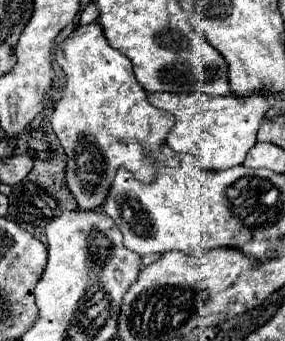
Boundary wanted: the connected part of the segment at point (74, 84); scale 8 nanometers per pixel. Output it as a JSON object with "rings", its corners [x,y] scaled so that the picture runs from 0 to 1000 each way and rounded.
{"rings":[[[347,65],[270,76],[249,94],[249,106],[235,106],[200,135],[193,170],[207,194],[221,199],[235,240],[228,240],[214,293],[193,305],[179,370],[235,452],[235,545],[256,563],[270,604],[284,616],[347,616],[375,575],[389,528],[404,516],[404,499],[418,487],[446,493],[495,534],[537,528],[537,487],[530,487],[530,469],[509,457],[509,446],[530,446],[530,457],[551,457],[565,469],[558,434],[579,422],[579,405],[614,364],[614,340],[523,305],[516,270],[474,235],[460,176],[432,164],[418,147],[396,147],[382,135]]]}

